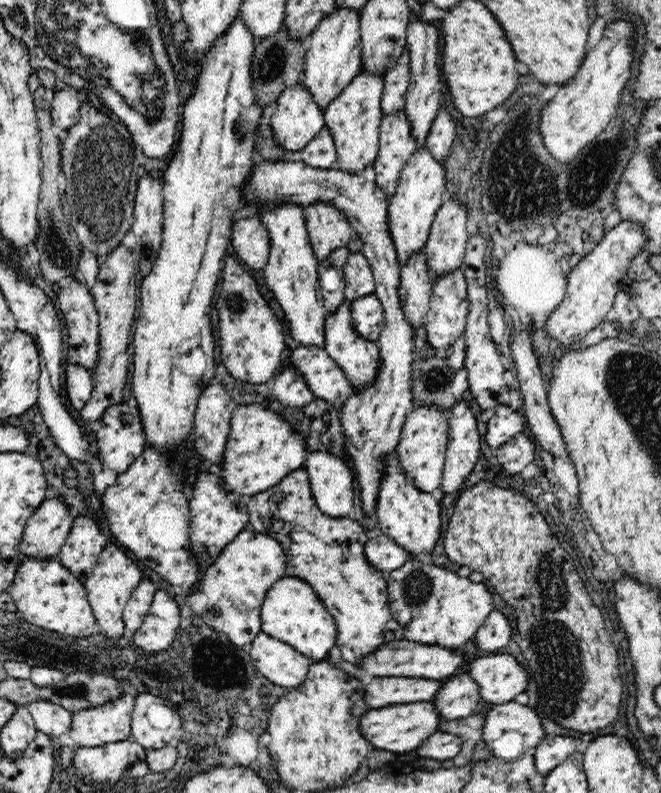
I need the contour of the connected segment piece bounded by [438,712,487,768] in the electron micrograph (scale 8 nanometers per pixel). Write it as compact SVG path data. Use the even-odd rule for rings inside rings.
M487 712L470 714L466 718L460 720L444 720L440 722L440 732L448 732L455 734L462 739L463 747L461 751L453 758L453 763L458 768L470 764L474 745L478 740L483 739L483 726L486 720Z

